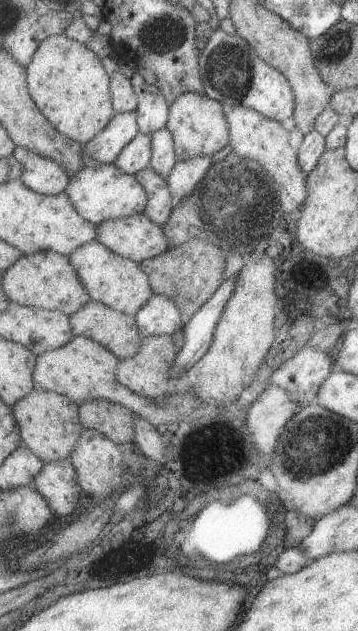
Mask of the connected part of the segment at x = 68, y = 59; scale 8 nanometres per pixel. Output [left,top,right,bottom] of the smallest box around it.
[28,34,116,144]

